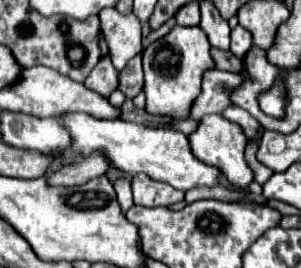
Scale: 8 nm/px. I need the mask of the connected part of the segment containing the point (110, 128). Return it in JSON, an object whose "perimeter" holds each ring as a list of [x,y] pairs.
{"perimeter":[[[86,113],[66,115],[62,119],[64,127],[70,131],[74,143],[66,151],[66,163],[74,163],[88,153],[100,149],[110,159],[110,163],[126,173],[146,173],[150,179],[164,181],[174,189],[188,191],[194,187],[216,187],[222,181],[222,173],[206,163],[200,163],[188,145],[188,137],[174,129],[148,129],[140,123],[130,123],[124,119],[96,119]]]}

